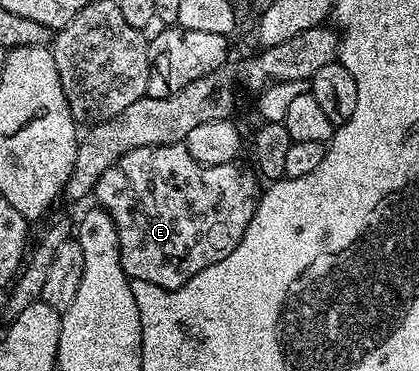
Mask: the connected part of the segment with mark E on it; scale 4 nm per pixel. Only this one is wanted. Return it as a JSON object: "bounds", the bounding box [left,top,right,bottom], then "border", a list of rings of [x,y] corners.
{"bounds":[93,143,261,289],"border":[[[180,143],[130,149],[116,165],[99,176],[93,197],[99,200],[96,201],[98,208],[113,219],[121,267],[131,281],[176,289],[189,283],[193,275],[205,271],[205,267],[213,267],[213,263],[225,259],[225,255],[241,243],[241,235],[245,235],[245,227],[249,227],[255,214],[261,185],[254,172],[246,173],[237,166],[235,163],[210,167],[198,165],[189,155],[186,144]]]}

